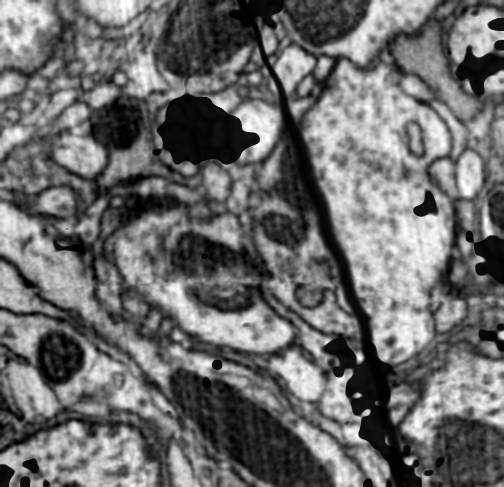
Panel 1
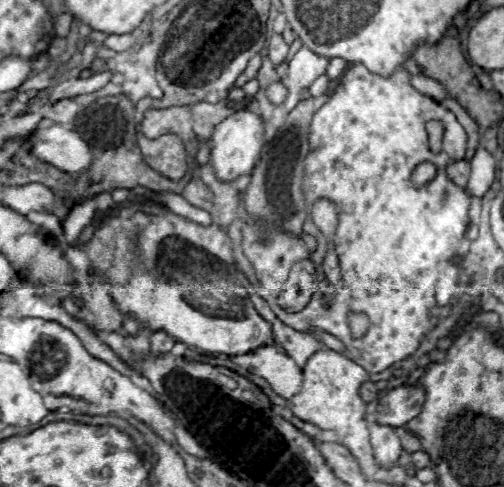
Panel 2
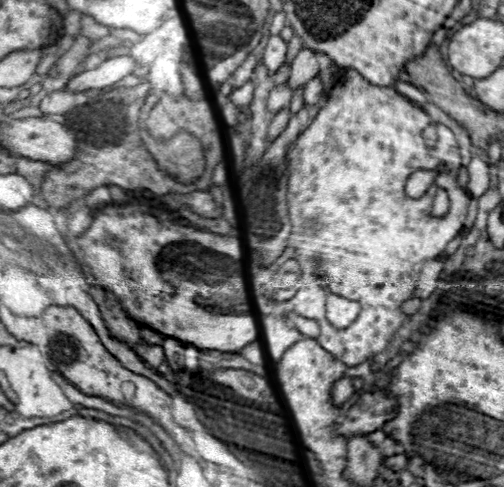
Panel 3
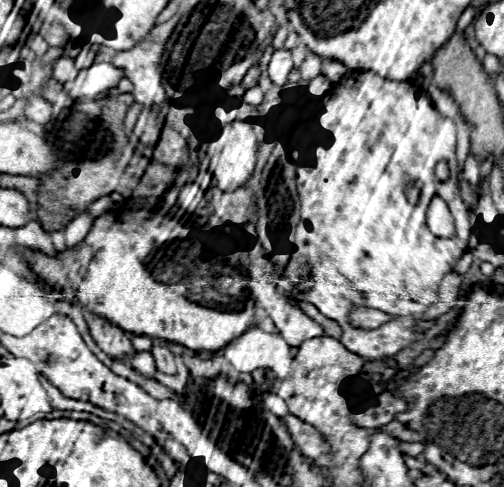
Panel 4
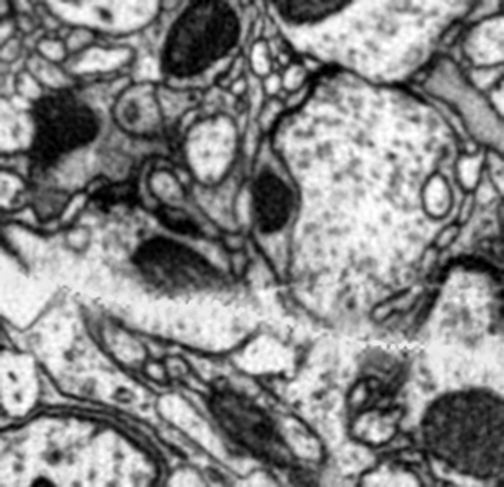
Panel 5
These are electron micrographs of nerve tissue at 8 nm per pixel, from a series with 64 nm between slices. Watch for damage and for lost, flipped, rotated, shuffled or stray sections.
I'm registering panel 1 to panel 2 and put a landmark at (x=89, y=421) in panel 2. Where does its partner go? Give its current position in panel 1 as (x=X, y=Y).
(x=102, y=422)

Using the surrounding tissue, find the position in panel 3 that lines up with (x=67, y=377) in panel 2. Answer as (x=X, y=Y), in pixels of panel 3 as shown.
(x=86, y=370)

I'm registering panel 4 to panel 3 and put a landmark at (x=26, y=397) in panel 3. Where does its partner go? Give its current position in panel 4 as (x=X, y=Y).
(x=12, y=399)

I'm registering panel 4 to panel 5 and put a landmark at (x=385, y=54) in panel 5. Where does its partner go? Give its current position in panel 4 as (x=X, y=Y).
(x=407, y=49)

